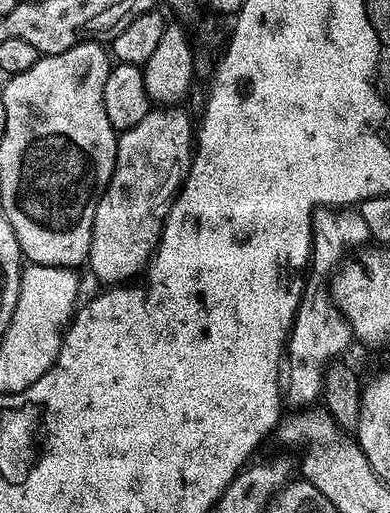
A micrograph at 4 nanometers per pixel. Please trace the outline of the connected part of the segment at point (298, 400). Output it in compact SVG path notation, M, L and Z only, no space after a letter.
M318 208L313 215L313 245L308 272L303 284L301 303L294 318L293 329L284 352L284 399L294 409L306 409L317 404L323 398L326 371L346 351L346 346L352 343L353 331L344 312L338 306L333 295L332 284L337 269L345 260L344 255L352 249L363 248L370 239L370 230L365 224L361 212L351 208Z

